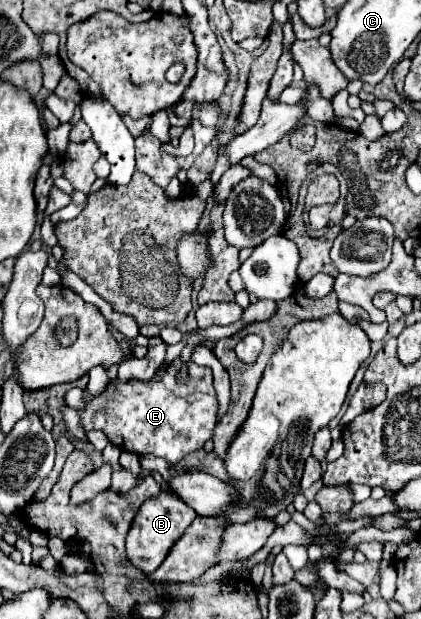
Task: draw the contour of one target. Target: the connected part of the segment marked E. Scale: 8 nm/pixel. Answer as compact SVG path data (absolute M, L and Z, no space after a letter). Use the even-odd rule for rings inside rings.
M176 358L158 378L128 382L114 378L98 396L92 396L84 388L84 408L78 412L84 430L102 430L114 446L138 456L154 454L170 464L178 464L186 454L200 450L212 438L216 426L218 402L212 386L212 370L188 362L190 380L178 384L176 372L180 368L182 360Z

